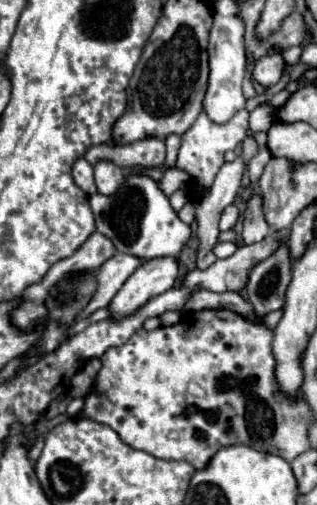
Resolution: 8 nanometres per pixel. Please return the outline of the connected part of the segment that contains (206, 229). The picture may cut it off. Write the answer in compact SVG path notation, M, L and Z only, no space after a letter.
M245 136L243 144L241 144L241 154L237 156L237 160L227 162L227 164L221 166L221 170L217 172L217 176L215 176L215 180L213 180L213 184L211 184L209 194L205 194L205 196L197 202L197 238L199 238L197 268L199 268L199 270L209 268L209 266L217 260L217 256L213 254L213 246L215 246L217 236L219 236L219 226L217 226L217 224L219 224L219 216L221 216L221 212L223 212L225 206L229 206L229 204L235 202L235 198L237 198L237 194L239 194L239 188L241 188L243 172L247 170L247 164L249 164L249 160L257 154L257 150L259 150L259 146L257 146L255 136Z

